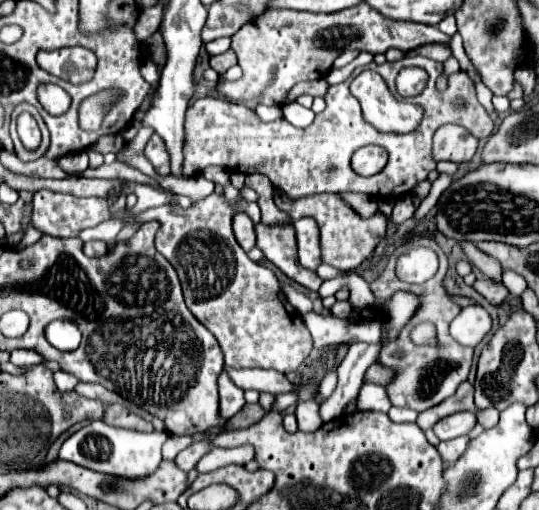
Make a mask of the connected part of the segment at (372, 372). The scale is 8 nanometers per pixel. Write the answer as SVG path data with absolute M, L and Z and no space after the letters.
M371 365L369 371L365 373L365 381L375 381L379 385L385 385L385 381L389 381L389 371L383 365Z

